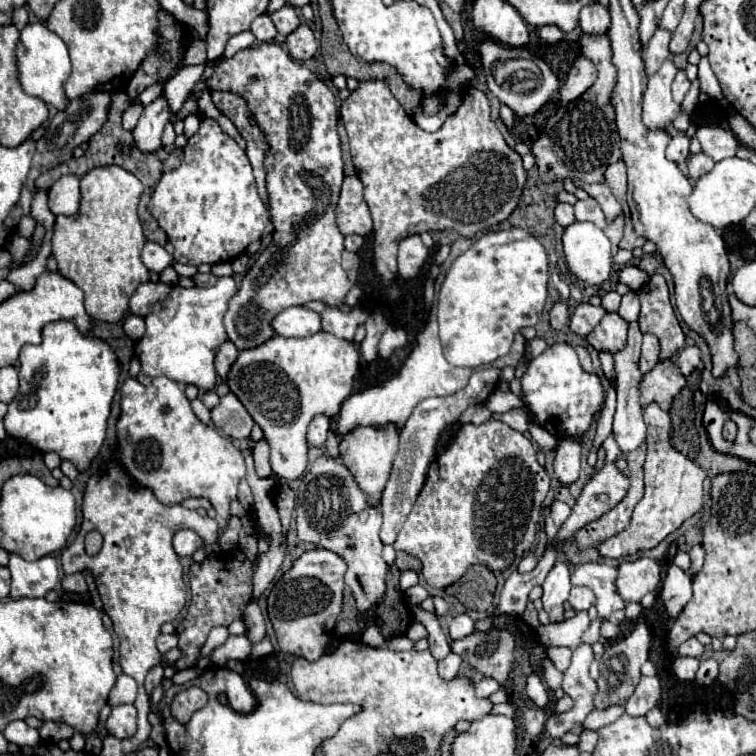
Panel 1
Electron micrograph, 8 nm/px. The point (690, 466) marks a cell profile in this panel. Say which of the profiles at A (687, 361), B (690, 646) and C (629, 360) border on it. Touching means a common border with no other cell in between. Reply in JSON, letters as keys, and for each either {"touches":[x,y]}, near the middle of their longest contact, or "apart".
{"A":"apart","B":"apart","C":{"touches":[645,424]}}

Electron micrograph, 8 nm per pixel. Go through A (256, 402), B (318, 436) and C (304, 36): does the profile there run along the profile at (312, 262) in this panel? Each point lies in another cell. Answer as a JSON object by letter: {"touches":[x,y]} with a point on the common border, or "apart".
{"A":{"touches":[260,344]},"B":"apart","C":{"touches":[290,55]}}

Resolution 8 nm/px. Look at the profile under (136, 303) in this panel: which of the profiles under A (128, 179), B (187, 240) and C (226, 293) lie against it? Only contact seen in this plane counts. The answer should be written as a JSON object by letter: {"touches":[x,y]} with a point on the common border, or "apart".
{"A":{"touches":[132,295]},"B":"apart","C":{"touches":[157,301]}}

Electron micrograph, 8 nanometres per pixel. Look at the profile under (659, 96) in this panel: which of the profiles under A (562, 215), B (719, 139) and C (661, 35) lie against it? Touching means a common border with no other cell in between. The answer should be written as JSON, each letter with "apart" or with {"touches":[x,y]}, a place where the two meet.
{"A":"apart","B":"apart","C":{"touches":[659,67]}}

